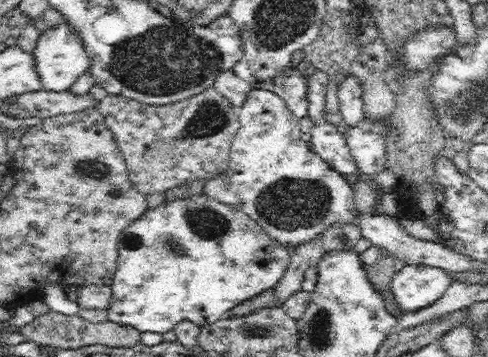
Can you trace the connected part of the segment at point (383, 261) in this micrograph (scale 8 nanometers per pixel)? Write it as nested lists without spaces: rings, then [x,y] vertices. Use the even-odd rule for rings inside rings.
[[[381,249],[381,256],[376,260],[376,263],[367,267],[369,270],[369,278],[376,291],[385,299],[386,307],[395,315],[397,313],[396,306],[392,302],[392,292],[390,292],[390,279],[392,274],[400,271],[404,267],[404,262],[397,260],[394,256],[388,255],[386,250]]]

